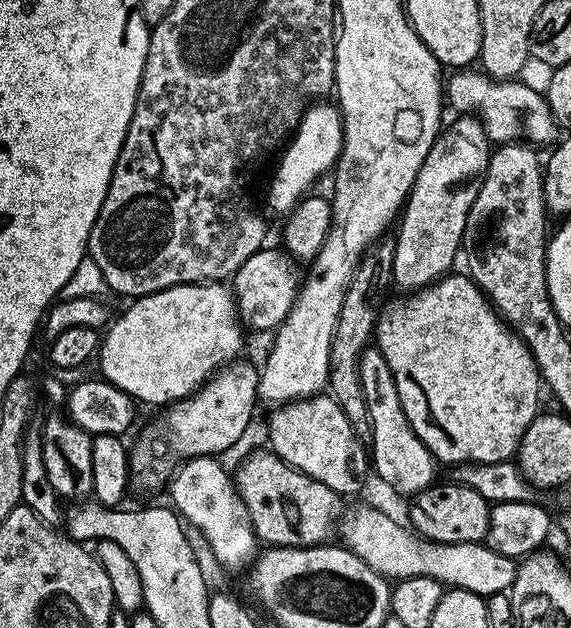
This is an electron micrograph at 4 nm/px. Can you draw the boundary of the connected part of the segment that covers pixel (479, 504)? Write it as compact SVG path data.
M434 482L412 497L408 504L410 520L408 523L412 531L421 538L441 544L479 544L484 541L491 505L483 498L483 494L471 490L471 486L456 482L450 484Z

